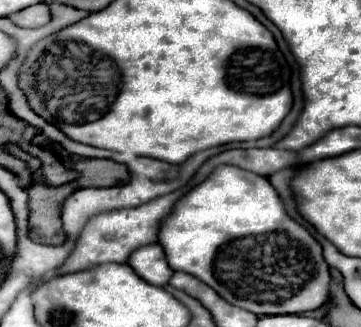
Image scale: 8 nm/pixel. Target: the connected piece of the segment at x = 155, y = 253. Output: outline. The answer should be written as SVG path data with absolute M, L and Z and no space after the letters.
M152 244L152 246L144 246L140 248L140 252L134 252L128 260L128 264L150 284L154 286L166 286L170 276L172 276L172 268L168 266L164 248L160 244Z

